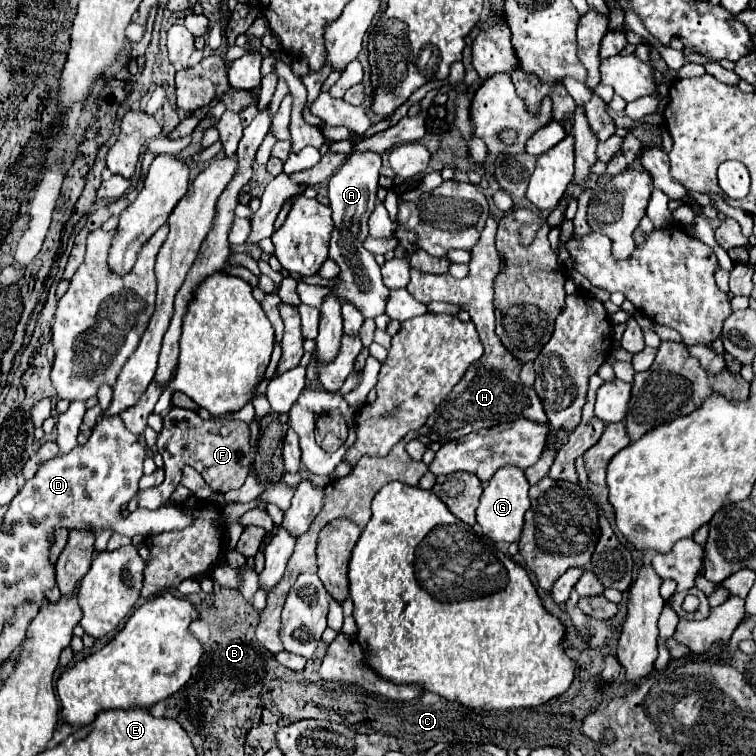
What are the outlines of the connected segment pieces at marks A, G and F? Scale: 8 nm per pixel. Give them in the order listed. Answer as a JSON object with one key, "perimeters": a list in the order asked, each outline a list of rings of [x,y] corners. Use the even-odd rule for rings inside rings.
{"perimeters":[[[[352,152],[340,170],[330,178],[330,208],[334,220],[334,232],[330,238],[330,258],[340,266],[340,282],[332,292],[342,300],[354,304],[364,318],[376,318],[384,314],[390,290],[382,284],[380,268],[374,256],[364,250],[364,238],[368,236],[368,216],[376,206],[376,190],[380,176],[382,156],[378,152]]],[[[504,466],[492,476],[490,484],[484,488],[480,496],[480,506],[476,510],[476,522],[482,526],[482,532],[492,540],[492,542],[518,542],[524,526],[524,512],[530,508],[530,498],[528,498],[528,480],[524,478],[520,468],[514,466]]],[[[170,408],[170,412],[162,420],[162,430],[156,440],[156,448],[164,458],[164,482],[158,488],[150,488],[144,494],[138,494],[138,508],[156,510],[166,500],[180,482],[180,474],[184,466],[192,466],[202,474],[212,492],[224,494],[232,488],[240,488],[248,476],[252,464],[252,446],[250,446],[250,430],[248,424],[240,420],[202,420],[194,410]]]]}

